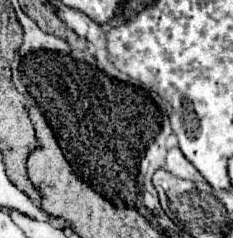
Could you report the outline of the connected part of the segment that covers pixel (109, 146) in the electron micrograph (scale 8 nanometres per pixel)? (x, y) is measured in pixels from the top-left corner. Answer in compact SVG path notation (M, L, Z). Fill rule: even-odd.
M59 51L27 53L19 69L23 85L39 103L37 107L49 121L75 175L115 203L115 207L135 207L139 199L135 183L139 175L137 165L161 127L161 113L151 95L141 87L117 81L97 67Z

